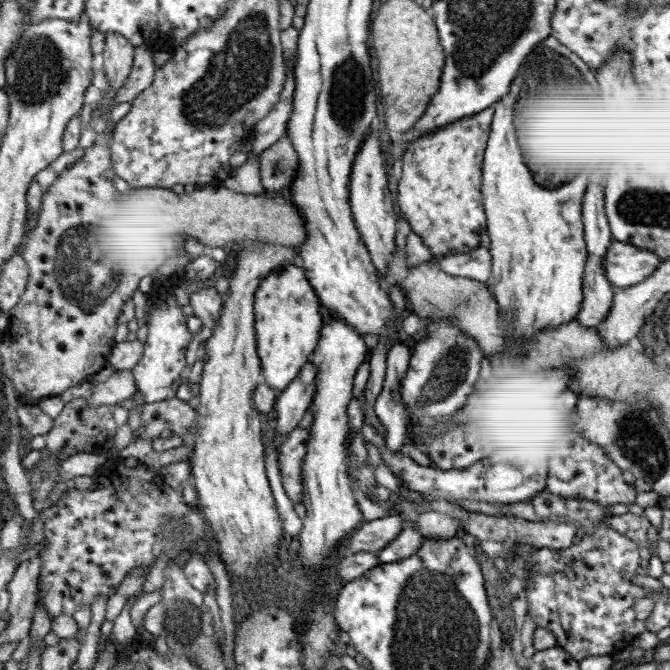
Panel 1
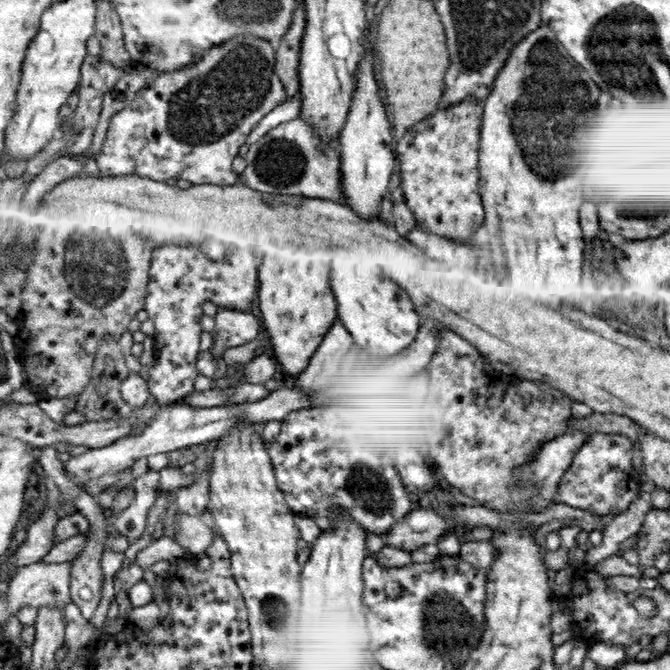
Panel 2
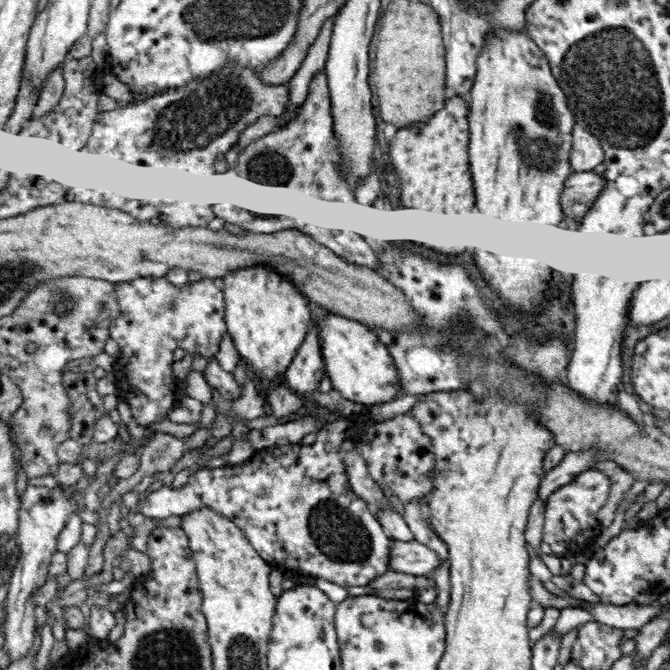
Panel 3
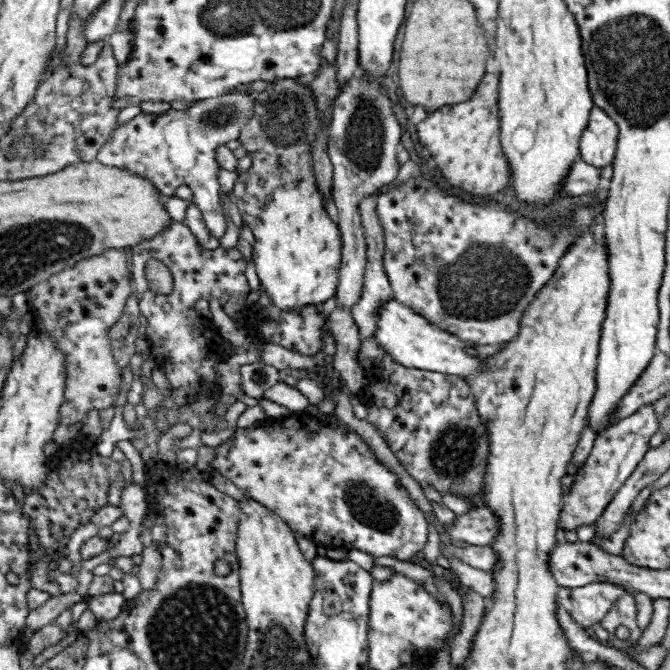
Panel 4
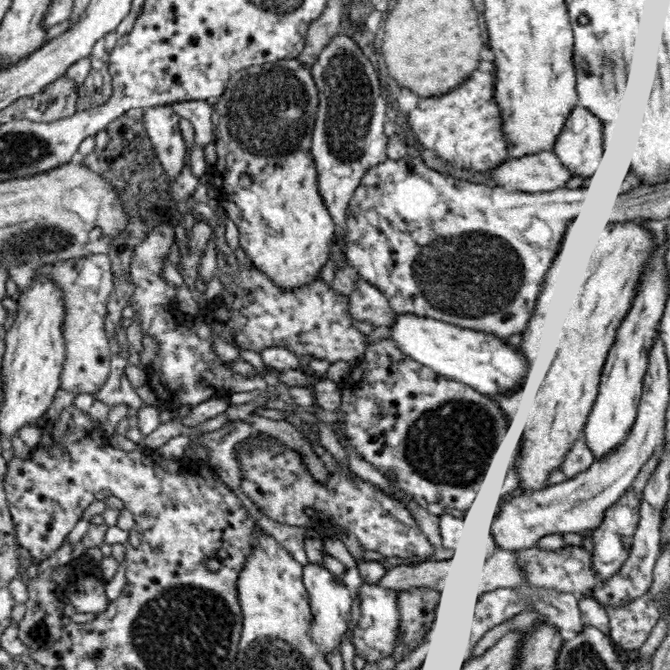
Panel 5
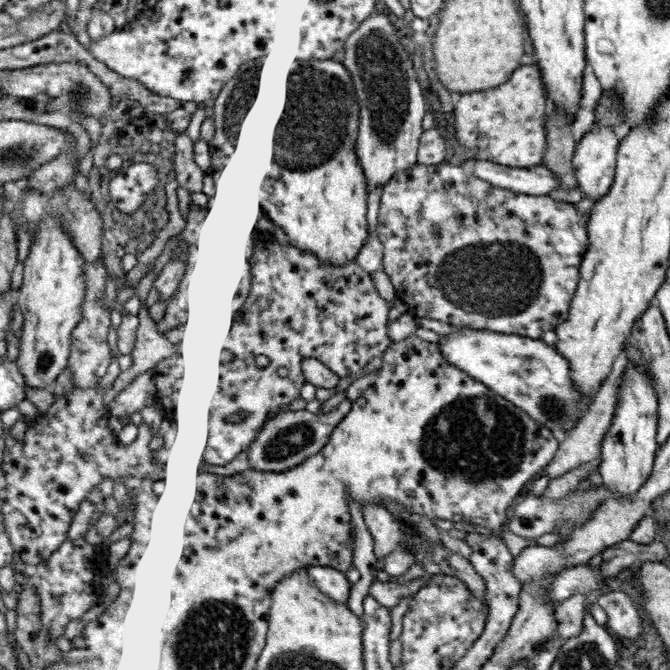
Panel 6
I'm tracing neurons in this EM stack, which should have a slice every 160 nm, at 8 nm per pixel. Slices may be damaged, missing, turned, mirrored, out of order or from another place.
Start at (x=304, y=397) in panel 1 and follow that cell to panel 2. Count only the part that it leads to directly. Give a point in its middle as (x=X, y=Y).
(x=323, y=373)

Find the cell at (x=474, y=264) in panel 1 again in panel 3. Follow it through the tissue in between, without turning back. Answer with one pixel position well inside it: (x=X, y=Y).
(x=296, y=167)

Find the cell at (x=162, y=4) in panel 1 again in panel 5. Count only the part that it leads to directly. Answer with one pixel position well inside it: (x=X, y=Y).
(x=203, y=20)

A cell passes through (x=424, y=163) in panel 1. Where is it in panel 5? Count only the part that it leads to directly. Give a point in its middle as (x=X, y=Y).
(x=462, y=127)

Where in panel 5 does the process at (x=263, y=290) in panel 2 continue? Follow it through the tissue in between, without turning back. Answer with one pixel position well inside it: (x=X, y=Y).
(x=265, y=178)

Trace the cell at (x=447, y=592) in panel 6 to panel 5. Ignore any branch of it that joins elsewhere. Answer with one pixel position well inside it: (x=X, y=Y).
(x=416, y=606)

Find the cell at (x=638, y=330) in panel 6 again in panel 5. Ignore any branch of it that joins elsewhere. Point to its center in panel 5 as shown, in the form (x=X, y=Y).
(x=572, y=507)

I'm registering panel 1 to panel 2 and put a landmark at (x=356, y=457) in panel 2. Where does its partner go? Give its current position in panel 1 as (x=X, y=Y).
(x=350, y=456)

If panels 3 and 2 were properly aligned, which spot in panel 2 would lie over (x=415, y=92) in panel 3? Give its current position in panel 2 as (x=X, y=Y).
(x=430, y=84)

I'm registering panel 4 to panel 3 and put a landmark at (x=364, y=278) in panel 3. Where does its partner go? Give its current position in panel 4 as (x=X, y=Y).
(x=391, y=242)

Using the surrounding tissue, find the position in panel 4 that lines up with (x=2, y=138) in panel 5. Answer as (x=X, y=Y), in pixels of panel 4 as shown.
(x=8, y=139)

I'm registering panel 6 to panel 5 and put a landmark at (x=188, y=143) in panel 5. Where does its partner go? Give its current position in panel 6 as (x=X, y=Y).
(x=187, y=143)

